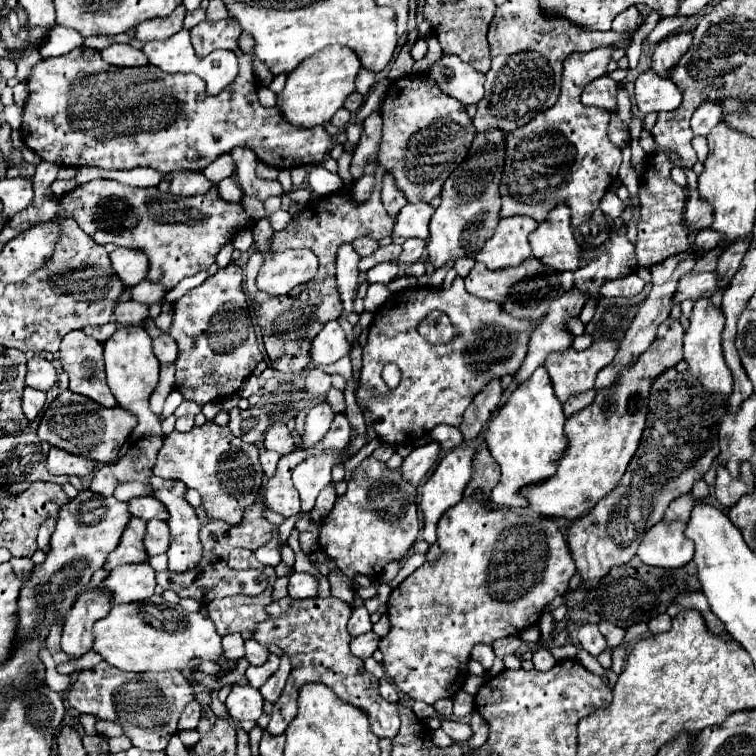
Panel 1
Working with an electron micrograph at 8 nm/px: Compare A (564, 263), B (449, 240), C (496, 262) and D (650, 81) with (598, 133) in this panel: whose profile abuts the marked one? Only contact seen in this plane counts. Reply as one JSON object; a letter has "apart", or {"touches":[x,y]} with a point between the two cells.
{"A":{"touches":[554,209]},"B":{"touches":[501,176]},"C":{"touches":[521,215]},"D":"apart"}

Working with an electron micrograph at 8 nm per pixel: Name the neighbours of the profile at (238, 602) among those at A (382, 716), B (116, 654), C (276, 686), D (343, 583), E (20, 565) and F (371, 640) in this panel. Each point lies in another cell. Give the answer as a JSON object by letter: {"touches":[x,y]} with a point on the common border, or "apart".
{"A":{"touches":[265,618]},"B":{"touches":[214,626]},"C":"apart","D":"apart","E":"apart","F":"apart"}

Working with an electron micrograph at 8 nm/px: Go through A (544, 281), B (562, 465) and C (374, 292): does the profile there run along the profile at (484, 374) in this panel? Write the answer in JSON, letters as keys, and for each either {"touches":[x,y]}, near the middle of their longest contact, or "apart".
{"A":{"touches":[496,302]},"B":"apart","C":{"touches":[384,303]}}

